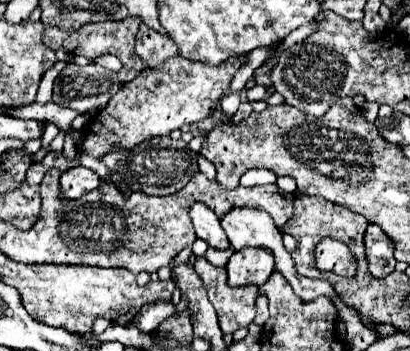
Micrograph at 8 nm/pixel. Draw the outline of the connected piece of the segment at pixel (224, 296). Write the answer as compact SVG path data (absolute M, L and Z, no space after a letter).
M200 256L194 266L200 278L204 280L204 288L208 292L212 306L218 312L222 332L232 334L238 328L246 328L248 324L252 324L256 316L258 288L252 284L232 288L228 284L226 268L212 266L204 256Z

